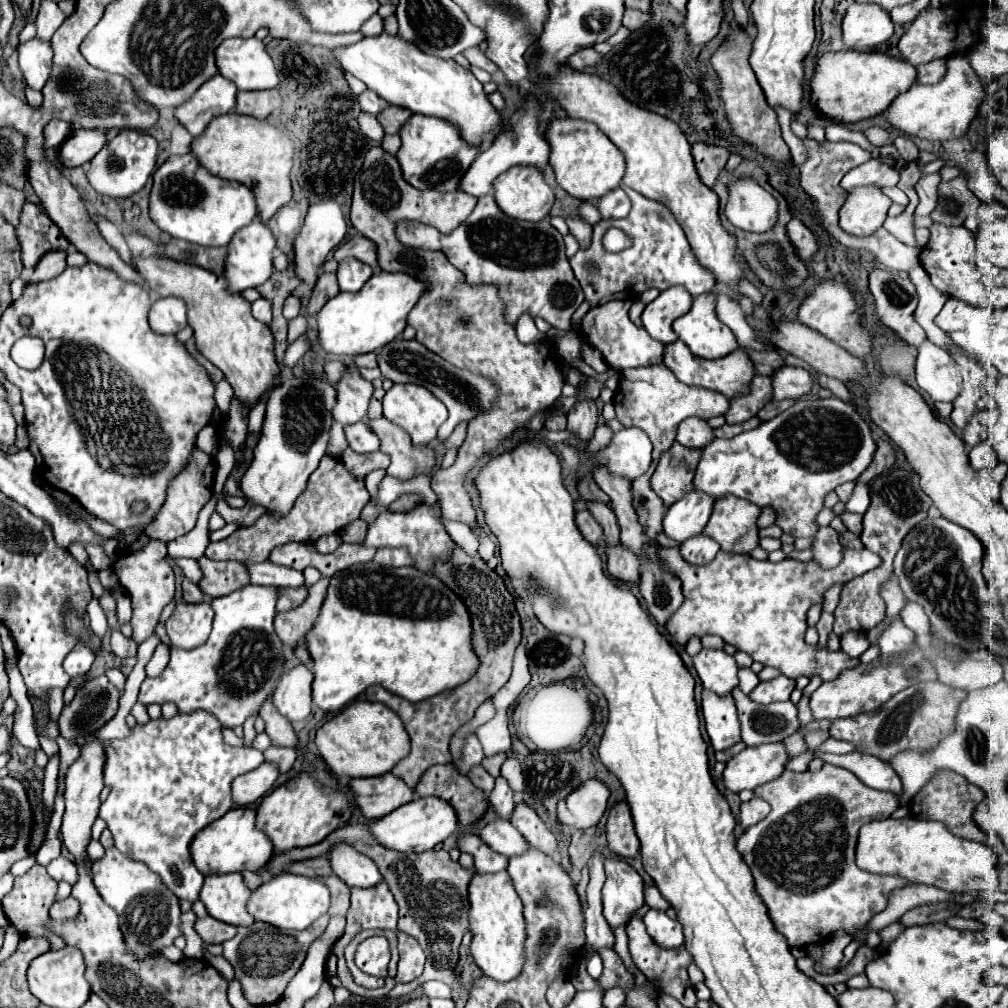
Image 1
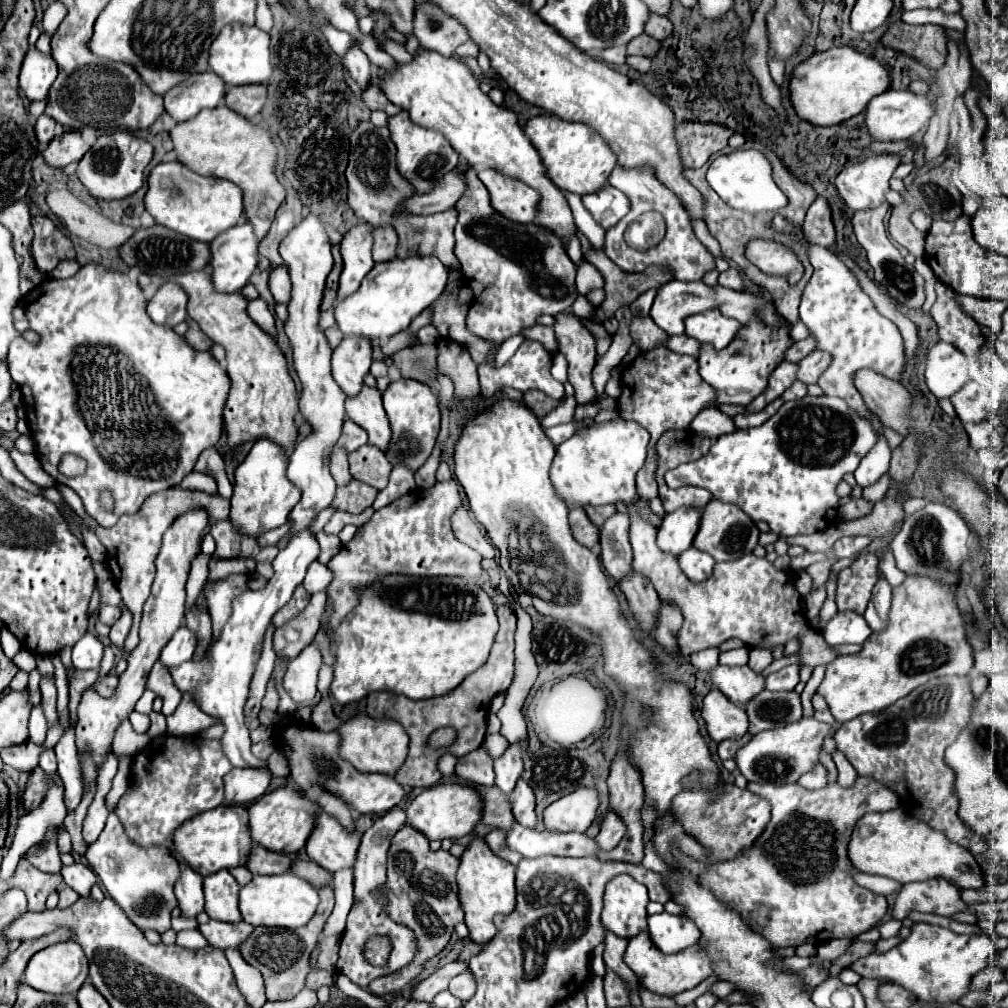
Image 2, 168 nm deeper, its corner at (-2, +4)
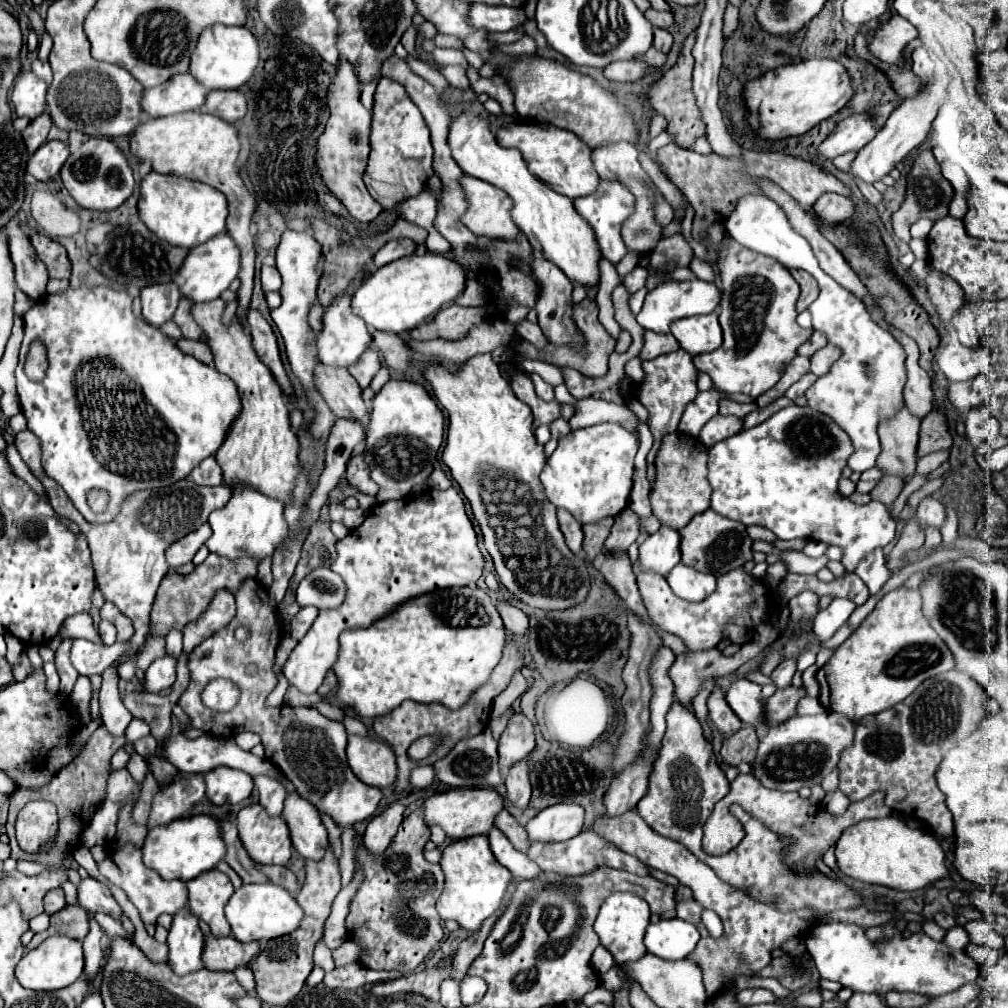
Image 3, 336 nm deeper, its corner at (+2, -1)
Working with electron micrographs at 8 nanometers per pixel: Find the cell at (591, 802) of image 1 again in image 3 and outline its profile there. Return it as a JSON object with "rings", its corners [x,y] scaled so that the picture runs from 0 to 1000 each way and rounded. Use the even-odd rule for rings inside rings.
{"rings":[[[556,797],[534,807],[524,818],[524,830],[530,834],[562,834],[577,824],[579,803],[573,797]]]}

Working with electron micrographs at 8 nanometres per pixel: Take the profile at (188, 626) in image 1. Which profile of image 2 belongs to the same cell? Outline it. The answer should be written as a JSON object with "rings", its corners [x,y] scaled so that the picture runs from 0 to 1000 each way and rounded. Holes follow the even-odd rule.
{"rings":[[[177,623],[171,631],[171,635],[161,643],[161,649],[157,653],[157,657],[171,665],[175,661],[179,661],[181,657],[188,655],[192,649],[192,641],[194,641],[194,631],[187,625],[187,623]]]}

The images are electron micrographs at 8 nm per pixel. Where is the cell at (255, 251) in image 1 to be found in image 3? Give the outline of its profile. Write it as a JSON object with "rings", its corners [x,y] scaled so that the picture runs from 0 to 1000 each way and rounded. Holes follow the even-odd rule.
{"rings":[[[218,231],[204,241],[188,247],[187,255],[183,257],[183,263],[179,267],[179,273],[183,275],[183,285],[179,287],[183,295],[194,299],[194,301],[204,301],[216,297],[228,281],[236,275],[238,271],[238,249],[232,237],[228,237],[226,231]]]}

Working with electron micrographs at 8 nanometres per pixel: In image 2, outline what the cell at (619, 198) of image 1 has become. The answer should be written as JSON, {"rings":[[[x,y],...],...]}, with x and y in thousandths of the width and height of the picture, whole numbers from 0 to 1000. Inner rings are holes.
{"rings":[[[601,183],[597,188],[593,188],[589,192],[577,194],[577,200],[579,200],[581,208],[587,212],[587,216],[599,228],[607,226],[625,208],[623,194],[605,183]]]}

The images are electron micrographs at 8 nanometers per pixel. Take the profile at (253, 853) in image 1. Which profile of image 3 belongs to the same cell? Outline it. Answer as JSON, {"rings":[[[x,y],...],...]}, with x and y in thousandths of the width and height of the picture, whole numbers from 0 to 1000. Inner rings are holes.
{"rings":[[[190,809],[185,813],[175,813],[165,820],[153,820],[147,824],[143,840],[143,856],[157,864],[161,872],[177,872],[188,874],[196,868],[214,862],[214,858],[224,848],[224,838],[220,836],[220,828],[216,824],[216,813],[210,809]]]}

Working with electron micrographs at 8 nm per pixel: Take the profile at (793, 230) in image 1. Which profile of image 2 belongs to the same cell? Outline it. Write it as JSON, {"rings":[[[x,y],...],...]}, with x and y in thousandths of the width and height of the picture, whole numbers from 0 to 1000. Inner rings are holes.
{"rings":[[[812,194],[806,200],[796,226],[798,226],[800,236],[804,236],[804,240],[815,242],[815,244],[825,244],[825,240],[829,238],[829,226],[825,222],[823,202],[817,194]]]}

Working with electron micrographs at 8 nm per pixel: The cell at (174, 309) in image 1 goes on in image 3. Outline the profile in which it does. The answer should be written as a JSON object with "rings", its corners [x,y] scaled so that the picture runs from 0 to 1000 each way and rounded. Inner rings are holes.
{"rings":[[[175,281],[149,283],[139,289],[139,295],[141,295],[141,314],[153,324],[171,318],[177,299],[181,297]]]}

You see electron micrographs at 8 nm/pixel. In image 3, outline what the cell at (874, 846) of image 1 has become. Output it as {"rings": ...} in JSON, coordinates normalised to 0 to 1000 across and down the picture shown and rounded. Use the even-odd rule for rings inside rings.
{"rings":[[[887,809],[841,820],[831,832],[829,854],[833,864],[841,870],[891,884],[909,884],[942,868],[933,836],[925,828],[901,820],[899,814]]]}

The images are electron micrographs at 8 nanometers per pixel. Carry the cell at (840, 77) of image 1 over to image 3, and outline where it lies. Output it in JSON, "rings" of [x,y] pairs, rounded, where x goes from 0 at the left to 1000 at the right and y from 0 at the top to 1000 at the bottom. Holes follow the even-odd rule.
{"rings":[[[802,59],[762,70],[754,78],[740,82],[738,96],[746,110],[752,110],[750,132],[760,138],[778,138],[798,134],[817,118],[829,114],[849,94],[849,84],[843,72],[829,59]]]}

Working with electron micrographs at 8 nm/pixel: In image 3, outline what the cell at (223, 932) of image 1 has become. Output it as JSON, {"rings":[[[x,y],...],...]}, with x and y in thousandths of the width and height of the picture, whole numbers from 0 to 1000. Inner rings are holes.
{"rings":[[[232,928],[224,930],[204,930],[204,939],[200,945],[200,955],[204,961],[210,963],[232,963],[238,957],[248,955],[254,945],[258,943],[256,934],[240,936],[236,932],[230,932]]]}

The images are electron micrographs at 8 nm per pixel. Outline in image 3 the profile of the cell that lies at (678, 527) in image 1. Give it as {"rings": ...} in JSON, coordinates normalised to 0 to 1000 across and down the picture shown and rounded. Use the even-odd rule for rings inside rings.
{"rings":[[[655,523],[635,541],[635,557],[641,564],[647,564],[655,570],[663,570],[677,555],[675,549],[675,529],[669,523]]]}

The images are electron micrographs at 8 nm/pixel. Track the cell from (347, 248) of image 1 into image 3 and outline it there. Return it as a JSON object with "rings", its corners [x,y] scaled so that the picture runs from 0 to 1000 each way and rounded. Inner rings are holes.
{"rings":[[[387,237],[375,247],[369,261],[373,265],[379,265],[379,263],[385,263],[385,261],[389,261],[393,257],[399,257],[399,255],[411,251],[411,247],[413,247],[413,241],[407,239],[407,237]]]}

